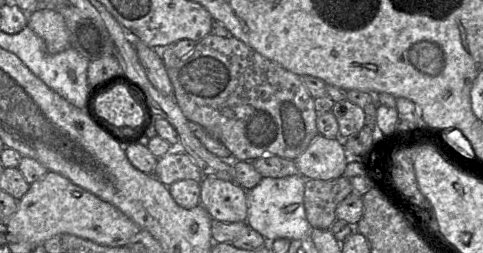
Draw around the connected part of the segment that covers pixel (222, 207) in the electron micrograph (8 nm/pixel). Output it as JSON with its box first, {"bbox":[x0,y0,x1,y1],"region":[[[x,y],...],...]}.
{"bbox":[200,176,247,222],"region":[[[204,176],[201,181],[200,204],[213,220],[246,222],[247,191],[233,181]]]}

